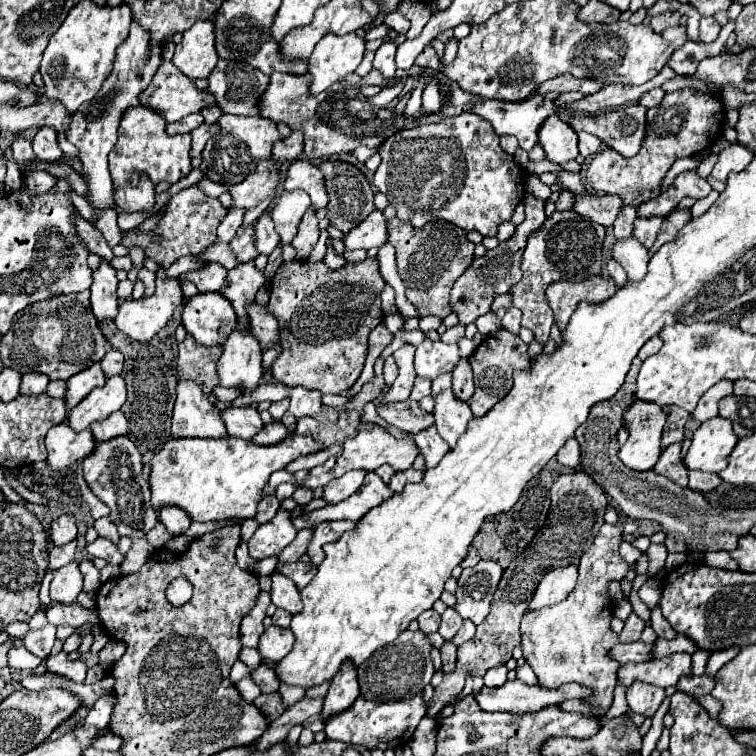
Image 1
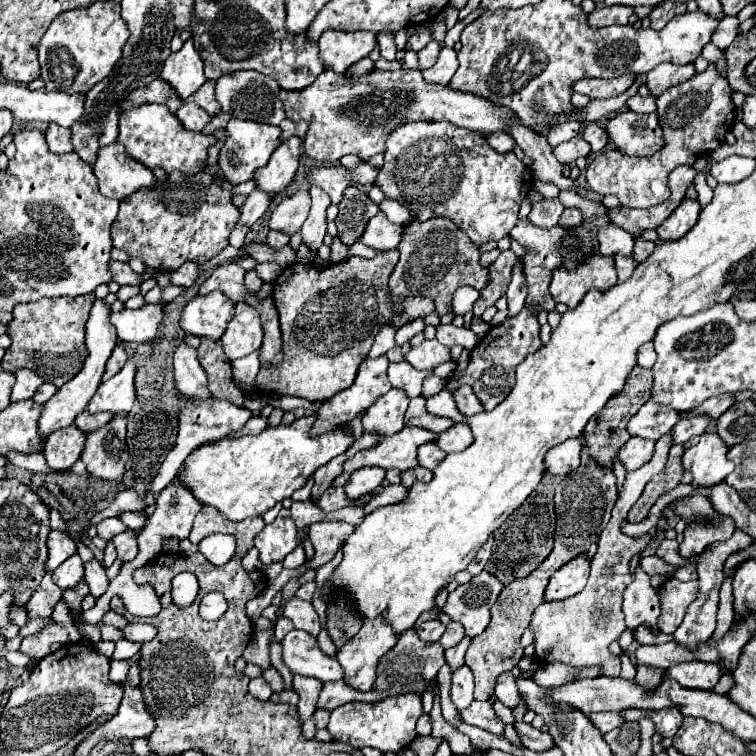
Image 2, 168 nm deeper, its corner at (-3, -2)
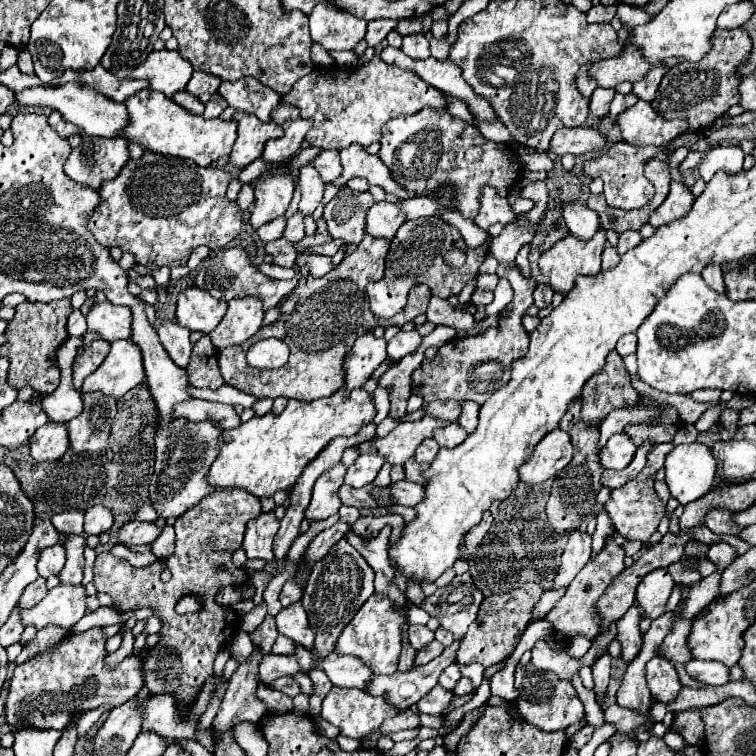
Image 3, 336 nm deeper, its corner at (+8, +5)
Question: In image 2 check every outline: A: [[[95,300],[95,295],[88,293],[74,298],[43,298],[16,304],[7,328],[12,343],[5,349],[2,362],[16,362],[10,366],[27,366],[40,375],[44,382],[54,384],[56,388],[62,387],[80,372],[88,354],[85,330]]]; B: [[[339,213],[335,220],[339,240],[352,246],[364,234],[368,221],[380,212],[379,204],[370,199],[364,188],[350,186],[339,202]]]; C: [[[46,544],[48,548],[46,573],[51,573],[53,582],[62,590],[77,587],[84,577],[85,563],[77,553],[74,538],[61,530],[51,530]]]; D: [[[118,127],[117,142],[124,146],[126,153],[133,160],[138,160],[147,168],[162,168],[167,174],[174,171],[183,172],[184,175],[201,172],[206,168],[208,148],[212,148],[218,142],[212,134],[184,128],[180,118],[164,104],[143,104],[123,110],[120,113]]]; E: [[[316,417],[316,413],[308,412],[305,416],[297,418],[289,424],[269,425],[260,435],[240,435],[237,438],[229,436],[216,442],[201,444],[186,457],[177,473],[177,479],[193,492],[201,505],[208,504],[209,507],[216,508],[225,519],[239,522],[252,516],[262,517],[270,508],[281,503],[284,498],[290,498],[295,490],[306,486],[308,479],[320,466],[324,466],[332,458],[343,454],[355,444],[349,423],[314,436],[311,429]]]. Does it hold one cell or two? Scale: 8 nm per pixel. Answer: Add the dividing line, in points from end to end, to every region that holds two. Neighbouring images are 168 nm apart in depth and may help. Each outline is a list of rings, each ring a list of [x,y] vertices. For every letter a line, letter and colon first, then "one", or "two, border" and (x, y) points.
A: one
B: one
C: two, border (77, 553), (64, 559), (50, 572)
D: one
E: one

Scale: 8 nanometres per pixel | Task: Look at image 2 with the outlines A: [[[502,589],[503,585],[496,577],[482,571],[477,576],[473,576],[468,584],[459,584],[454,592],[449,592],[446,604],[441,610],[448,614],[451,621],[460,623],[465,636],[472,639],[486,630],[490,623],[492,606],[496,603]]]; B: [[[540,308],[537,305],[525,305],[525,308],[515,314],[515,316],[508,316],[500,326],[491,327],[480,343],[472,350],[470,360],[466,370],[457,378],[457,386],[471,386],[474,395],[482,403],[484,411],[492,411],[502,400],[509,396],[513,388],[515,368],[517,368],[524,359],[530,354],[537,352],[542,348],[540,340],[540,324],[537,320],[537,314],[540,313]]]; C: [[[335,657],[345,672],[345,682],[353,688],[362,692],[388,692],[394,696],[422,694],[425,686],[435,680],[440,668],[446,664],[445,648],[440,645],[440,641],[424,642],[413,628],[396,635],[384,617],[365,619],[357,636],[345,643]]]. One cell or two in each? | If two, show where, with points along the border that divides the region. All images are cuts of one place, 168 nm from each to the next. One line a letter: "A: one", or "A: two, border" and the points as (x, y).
A: one
B: one
C: two, border (399, 635), (395, 644), (376, 665), (376, 677), (372, 684), (373, 689)

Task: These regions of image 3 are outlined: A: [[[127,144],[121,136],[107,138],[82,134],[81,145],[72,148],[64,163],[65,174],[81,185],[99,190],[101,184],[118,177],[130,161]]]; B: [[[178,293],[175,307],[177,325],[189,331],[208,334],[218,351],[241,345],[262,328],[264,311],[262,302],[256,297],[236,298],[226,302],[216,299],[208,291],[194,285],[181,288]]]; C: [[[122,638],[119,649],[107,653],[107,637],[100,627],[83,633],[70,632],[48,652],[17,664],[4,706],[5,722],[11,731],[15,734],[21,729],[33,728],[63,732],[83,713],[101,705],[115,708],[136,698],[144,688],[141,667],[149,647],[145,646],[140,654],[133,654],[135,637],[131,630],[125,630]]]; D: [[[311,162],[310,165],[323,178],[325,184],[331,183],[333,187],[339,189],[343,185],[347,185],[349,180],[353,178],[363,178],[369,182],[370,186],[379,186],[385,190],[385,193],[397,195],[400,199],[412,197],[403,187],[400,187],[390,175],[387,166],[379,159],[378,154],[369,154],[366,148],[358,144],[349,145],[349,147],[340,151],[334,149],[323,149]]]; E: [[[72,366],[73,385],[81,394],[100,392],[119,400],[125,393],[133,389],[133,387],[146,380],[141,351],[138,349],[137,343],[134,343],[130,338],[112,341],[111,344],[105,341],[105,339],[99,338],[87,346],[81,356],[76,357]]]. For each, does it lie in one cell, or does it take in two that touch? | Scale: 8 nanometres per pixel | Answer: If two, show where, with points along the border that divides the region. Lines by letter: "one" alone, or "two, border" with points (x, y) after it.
A: one
B: two, border (228, 302), (223, 316), (207, 333)
C: two, border (108, 653), (104, 657), (104, 663), (110, 667), (115, 667), (131, 653)
D: two, border (340, 151), (340, 171), (329, 182)
E: two, border (110, 344), (105, 358), (82, 382), (80, 390)

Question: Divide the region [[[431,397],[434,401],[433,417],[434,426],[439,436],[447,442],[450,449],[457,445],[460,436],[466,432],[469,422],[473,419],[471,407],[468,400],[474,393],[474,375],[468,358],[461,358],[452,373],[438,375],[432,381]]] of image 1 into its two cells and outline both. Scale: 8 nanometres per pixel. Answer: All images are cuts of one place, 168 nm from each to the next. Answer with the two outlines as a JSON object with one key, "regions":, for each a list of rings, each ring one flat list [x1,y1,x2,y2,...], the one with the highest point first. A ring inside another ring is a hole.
{"regions":[[[461,358,452,371,452,390,456,398,468,401,474,393,474,375,468,358]],[[452,373,438,375,432,381,434,426,450,449,457,445,473,419,468,401,458,400,452,390]]]}

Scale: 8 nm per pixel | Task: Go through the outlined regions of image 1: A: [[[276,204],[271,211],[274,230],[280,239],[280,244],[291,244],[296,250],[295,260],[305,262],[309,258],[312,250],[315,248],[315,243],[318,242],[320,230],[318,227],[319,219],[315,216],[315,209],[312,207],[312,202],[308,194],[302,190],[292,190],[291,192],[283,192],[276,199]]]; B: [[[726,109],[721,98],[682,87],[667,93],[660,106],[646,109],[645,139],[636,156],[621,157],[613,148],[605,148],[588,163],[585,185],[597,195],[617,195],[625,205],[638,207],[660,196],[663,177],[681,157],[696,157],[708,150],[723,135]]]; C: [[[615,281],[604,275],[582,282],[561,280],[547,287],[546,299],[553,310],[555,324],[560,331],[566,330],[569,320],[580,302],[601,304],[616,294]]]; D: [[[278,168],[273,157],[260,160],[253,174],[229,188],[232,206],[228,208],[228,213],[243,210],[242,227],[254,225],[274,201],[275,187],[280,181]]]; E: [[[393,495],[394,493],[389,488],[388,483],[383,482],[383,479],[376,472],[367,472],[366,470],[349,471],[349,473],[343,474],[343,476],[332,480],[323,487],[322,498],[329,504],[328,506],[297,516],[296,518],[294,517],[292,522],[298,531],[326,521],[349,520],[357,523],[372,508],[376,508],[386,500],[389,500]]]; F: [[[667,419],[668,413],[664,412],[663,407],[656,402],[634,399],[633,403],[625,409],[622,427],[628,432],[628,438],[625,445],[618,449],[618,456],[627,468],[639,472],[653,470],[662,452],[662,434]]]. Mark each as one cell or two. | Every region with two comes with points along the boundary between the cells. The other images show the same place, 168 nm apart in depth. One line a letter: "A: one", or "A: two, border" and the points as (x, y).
A: two, border (311, 207), (300, 219), (296, 234), (290, 243)
B: one
C: one
D: one
E: two, border (367, 472), (364, 475), (362, 484), (355, 492), (339, 502), (329, 505)
F: one

